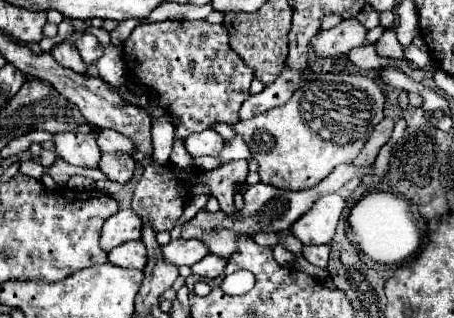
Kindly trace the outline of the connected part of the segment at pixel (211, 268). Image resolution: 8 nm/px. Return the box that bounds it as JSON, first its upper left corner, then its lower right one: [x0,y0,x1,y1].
[192,255,226,279]

